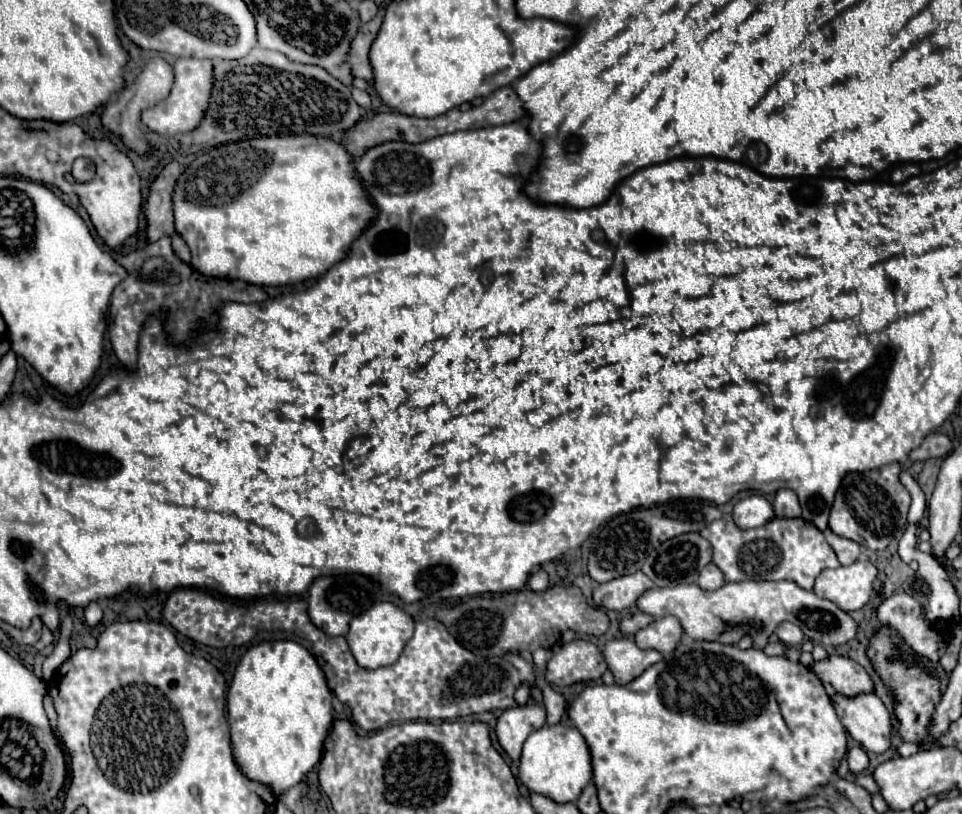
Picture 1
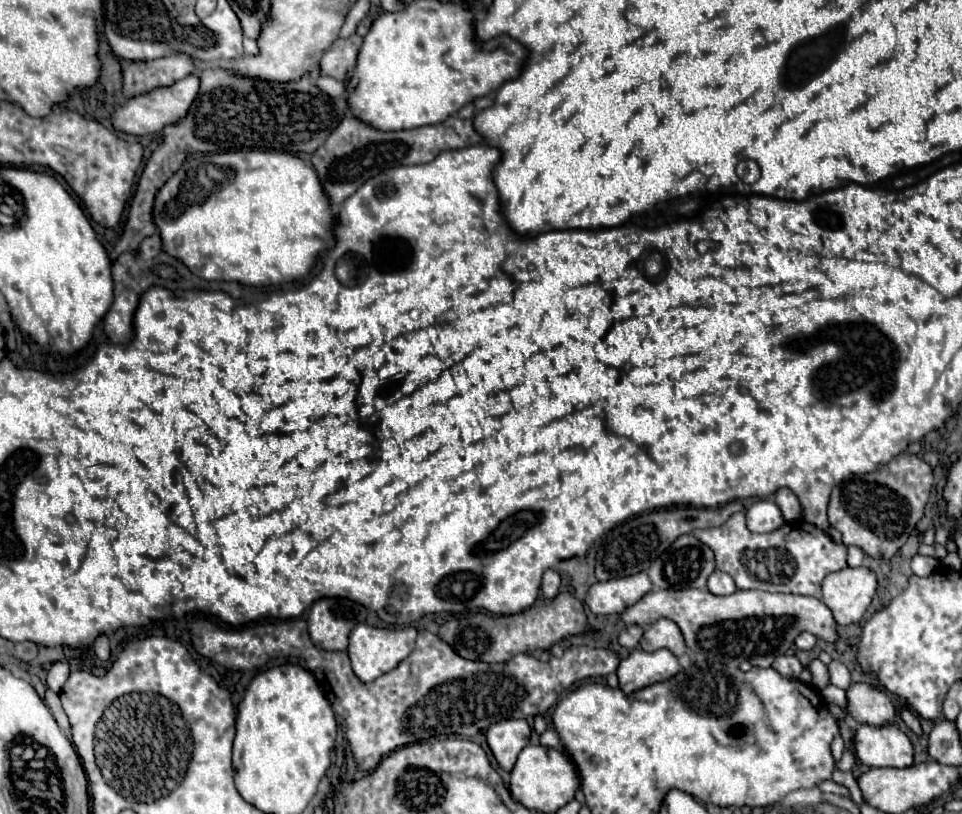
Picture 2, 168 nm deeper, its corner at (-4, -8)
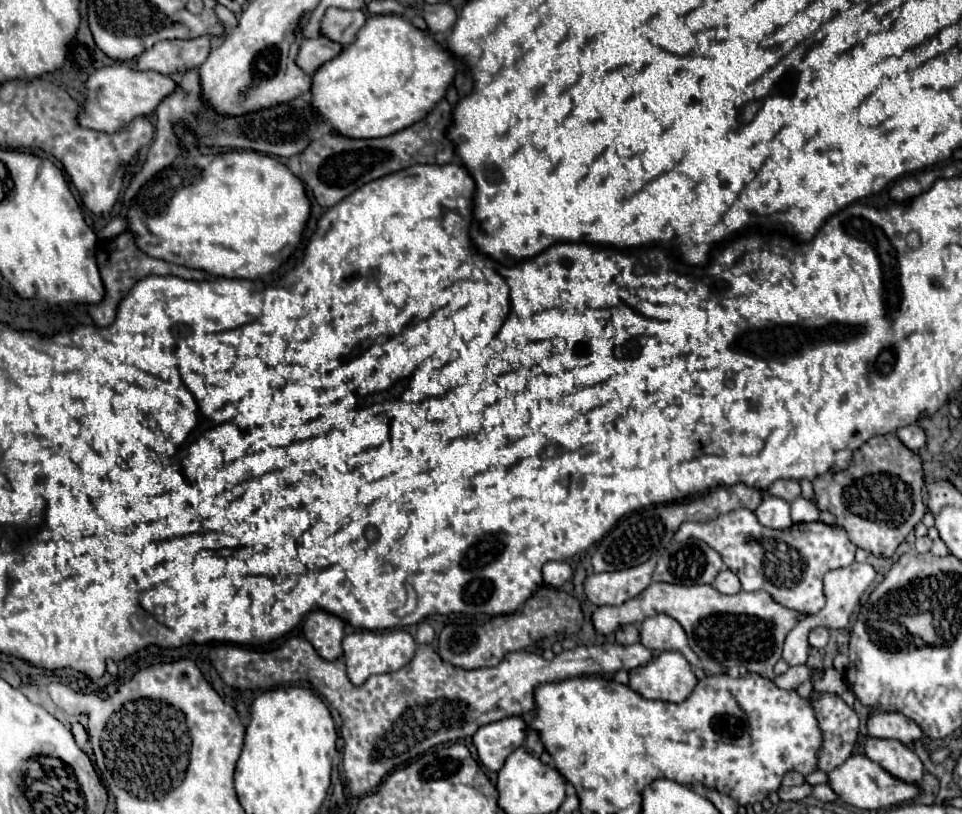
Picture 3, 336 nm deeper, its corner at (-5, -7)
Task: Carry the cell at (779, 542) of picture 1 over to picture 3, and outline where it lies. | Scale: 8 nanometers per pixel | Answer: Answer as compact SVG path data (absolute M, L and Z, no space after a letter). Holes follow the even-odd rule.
M736 509L708 523L688 523L676 535L676 539L684 537L696 537L716 549L726 567L740 579L744 591L764 589L782 605L806 613L816 613L824 607L824 573L850 565L856 551L846 531L840 531L834 525L814 521L776 531L760 525L750 509Z

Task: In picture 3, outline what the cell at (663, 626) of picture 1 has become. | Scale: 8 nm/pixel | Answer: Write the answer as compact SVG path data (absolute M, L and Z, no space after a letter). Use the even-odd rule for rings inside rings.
M654 615L642 623L642 641L646 649L652 651L680 651L686 660L699 669L702 663L688 647L688 639L680 623L668 615Z

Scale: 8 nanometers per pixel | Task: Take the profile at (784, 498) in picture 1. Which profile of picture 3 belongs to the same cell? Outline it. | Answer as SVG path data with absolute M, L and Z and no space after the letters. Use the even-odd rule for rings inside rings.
M784 479L784 481L774 481L768 491L770 491L770 495L780 497L780 499L792 503L792 501L800 495L800 483L798 483L798 481L788 481L788 479Z

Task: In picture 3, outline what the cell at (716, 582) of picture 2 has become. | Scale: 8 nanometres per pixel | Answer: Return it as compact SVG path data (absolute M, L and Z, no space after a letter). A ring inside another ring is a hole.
M724 567L724 569L718 573L718 577L716 577L716 581L712 583L712 587L714 587L716 591L720 591L720 593L726 593L726 595L738 593L738 591L742 589L738 577L736 577L728 567Z

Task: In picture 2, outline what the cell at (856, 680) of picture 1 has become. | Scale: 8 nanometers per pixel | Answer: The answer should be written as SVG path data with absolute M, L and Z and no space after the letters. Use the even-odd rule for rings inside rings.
M851 684L847 698L849 706L845 712L851 714L859 724L885 726L895 722L897 710L883 690L871 684Z

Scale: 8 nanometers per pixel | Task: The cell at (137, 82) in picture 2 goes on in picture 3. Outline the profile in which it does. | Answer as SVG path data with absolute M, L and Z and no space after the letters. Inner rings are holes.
M198 37L192 41L160 41L160 45L146 49L138 57L138 69L140 71L158 71L162 75L176 75L176 73L186 73L188 69L198 69L210 53L210 41L212 41L212 37Z

